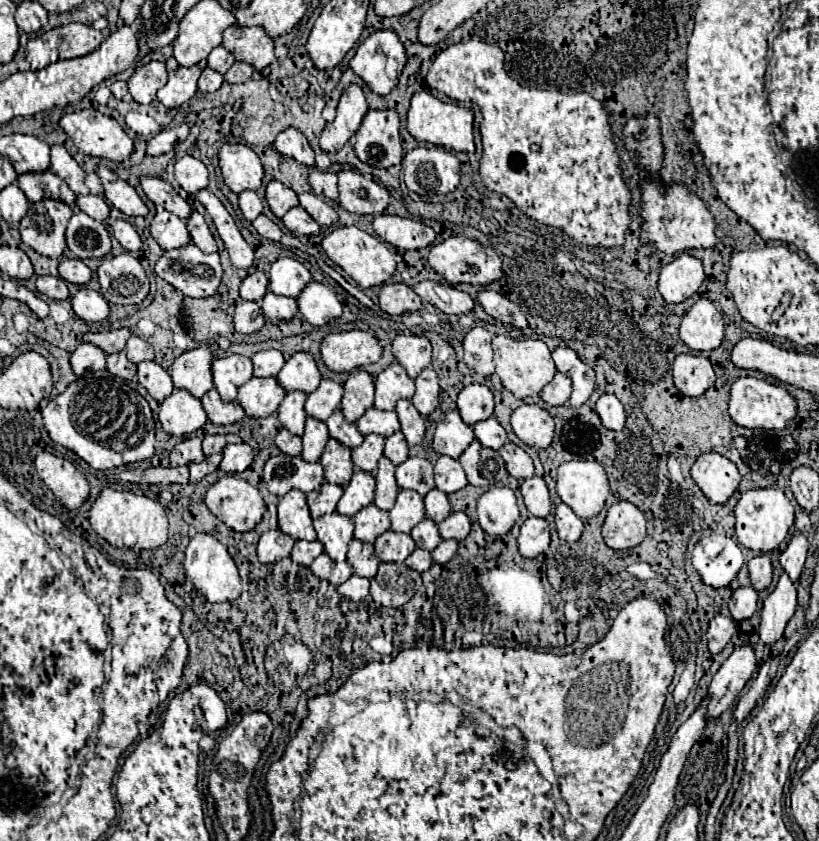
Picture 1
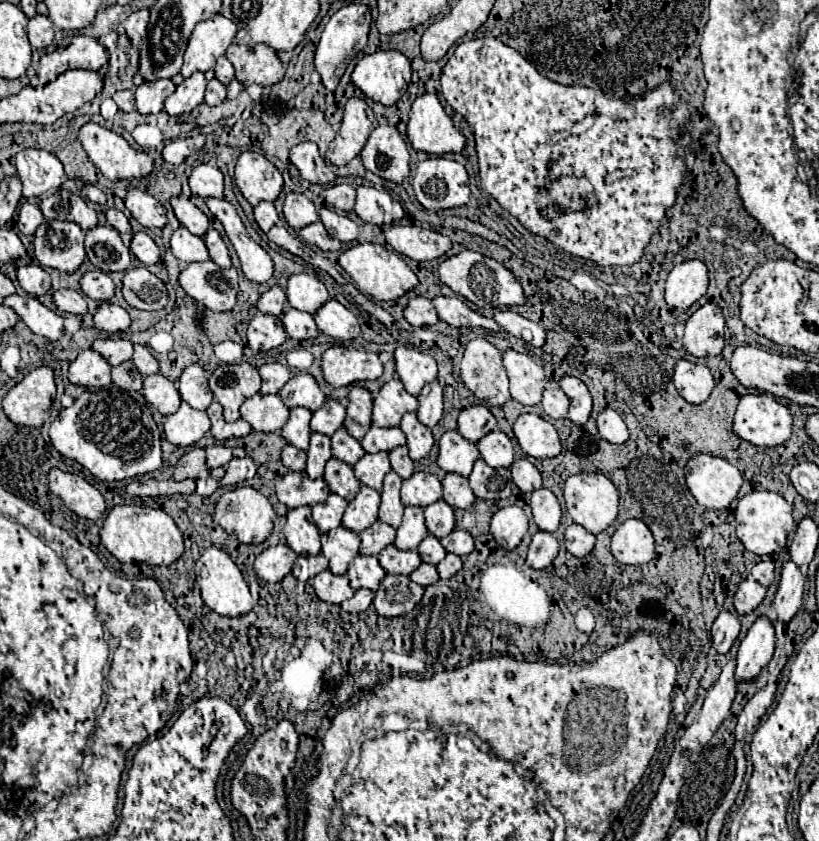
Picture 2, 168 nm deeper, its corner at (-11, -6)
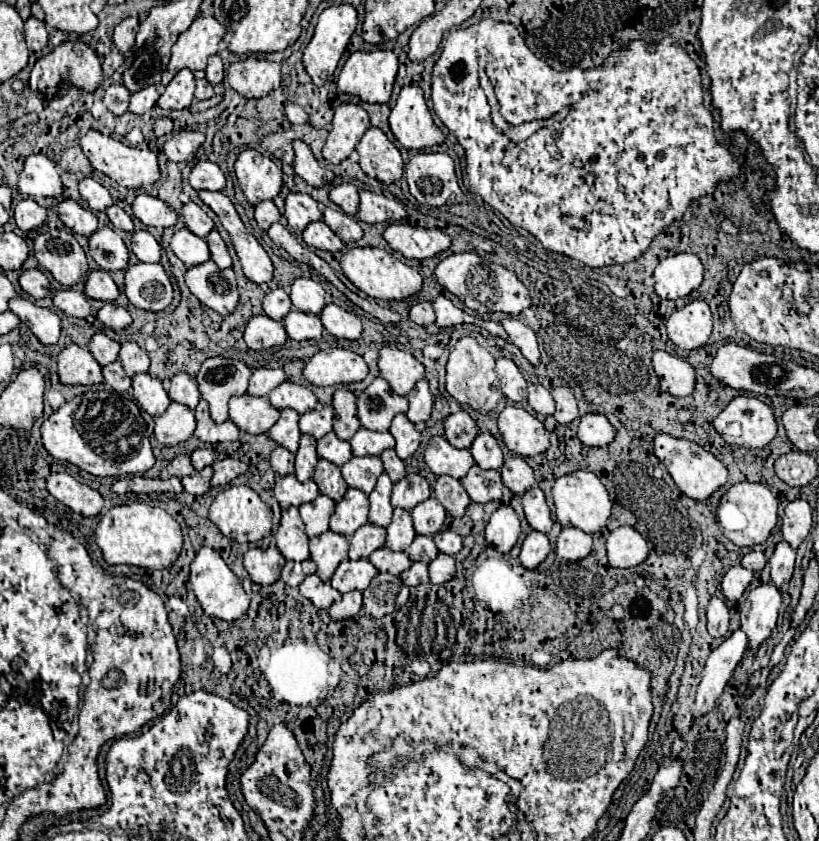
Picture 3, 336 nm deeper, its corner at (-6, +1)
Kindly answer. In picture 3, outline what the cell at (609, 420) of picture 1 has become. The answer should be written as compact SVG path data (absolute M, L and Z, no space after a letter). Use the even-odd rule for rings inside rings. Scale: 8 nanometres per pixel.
M588 413L582 417L578 427L578 437L586 447L604 447L614 441L616 431L610 425L606 415L600 413Z

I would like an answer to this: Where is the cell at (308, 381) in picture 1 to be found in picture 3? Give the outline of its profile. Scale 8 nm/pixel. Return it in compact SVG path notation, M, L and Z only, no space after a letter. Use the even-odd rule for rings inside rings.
M284 381L282 385L278 385L270 395L270 403L276 407L276 409L296 409L300 415L302 413L308 413L310 409L316 407L318 399L316 395L304 387L304 385L298 385L294 381Z

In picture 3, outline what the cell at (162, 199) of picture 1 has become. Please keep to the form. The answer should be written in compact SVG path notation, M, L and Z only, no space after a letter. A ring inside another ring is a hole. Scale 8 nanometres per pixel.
M186 203L182 207L182 217L186 227L198 237L206 237L206 233L210 233L210 229L214 227L212 219L196 203Z

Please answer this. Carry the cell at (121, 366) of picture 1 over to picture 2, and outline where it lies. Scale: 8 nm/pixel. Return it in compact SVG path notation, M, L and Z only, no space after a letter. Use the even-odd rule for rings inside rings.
M123 362L115 368L111 368L111 380L115 386L119 386L121 390L127 390L127 392L141 390L141 386L143 386L143 378L131 362Z

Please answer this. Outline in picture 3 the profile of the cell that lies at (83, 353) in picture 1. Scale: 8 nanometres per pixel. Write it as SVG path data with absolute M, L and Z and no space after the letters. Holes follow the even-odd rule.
M70 345L58 355L58 377L70 385L92 385L102 383L102 367L92 357L88 347Z

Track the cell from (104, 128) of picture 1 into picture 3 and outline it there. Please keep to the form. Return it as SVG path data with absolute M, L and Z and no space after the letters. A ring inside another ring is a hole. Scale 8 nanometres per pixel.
M90 129L86 135L80 137L80 147L84 151L84 155L90 159L92 167L104 175L108 175L110 179L114 179L118 185L124 187L148 187L150 183L154 183L160 177L158 171L158 159L156 153L152 153L150 149L136 149L136 147L128 147L108 135L102 135L96 129Z

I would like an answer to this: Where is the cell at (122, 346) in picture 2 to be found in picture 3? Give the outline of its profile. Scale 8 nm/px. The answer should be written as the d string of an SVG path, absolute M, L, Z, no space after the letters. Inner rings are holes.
M96 333L90 343L88 343L88 349L90 353L94 355L94 359L100 363L100 365L108 365L112 361L118 359L118 353L120 353L120 343L110 339L108 335L104 333Z

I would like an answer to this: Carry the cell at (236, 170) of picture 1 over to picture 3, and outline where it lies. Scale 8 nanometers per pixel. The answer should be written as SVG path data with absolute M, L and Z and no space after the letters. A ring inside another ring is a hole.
M242 151L236 159L234 171L240 189L252 205L264 199L274 199L282 189L282 169L260 151Z

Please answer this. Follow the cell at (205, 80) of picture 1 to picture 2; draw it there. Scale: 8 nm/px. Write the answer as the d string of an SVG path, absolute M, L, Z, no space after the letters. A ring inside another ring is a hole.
M211 80L207 84L207 90L205 90L205 104L209 106L217 106L225 100L225 86L219 82L219 80Z

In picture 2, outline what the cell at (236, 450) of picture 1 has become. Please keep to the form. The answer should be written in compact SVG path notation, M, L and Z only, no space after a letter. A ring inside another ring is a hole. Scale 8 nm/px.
M233 458L229 464L227 464L227 472L225 476L221 478L221 486L235 486L235 484L241 484L243 480L249 480L253 478L257 472L257 466L253 464L251 458Z

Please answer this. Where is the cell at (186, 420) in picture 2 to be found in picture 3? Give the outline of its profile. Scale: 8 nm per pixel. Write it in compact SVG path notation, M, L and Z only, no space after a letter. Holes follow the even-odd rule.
M176 401L154 421L156 421L154 435L162 445L178 445L178 443L190 439L196 429L194 411Z

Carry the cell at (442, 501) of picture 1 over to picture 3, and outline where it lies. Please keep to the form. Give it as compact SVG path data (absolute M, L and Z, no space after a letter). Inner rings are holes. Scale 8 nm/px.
M430 497L412 509L412 521L418 535L428 535L428 537L436 535L442 529L444 519L446 519L446 509L440 505L436 497Z

